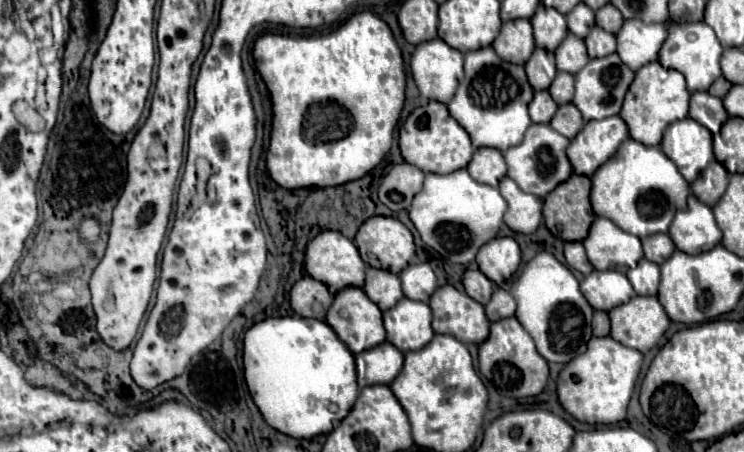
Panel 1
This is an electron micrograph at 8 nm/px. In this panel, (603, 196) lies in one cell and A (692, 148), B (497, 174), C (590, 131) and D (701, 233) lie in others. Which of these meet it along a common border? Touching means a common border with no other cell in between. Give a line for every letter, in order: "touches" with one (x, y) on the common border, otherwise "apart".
A: touches (674, 163)
B: apart
C: touches (610, 157)
D: touches (677, 212)

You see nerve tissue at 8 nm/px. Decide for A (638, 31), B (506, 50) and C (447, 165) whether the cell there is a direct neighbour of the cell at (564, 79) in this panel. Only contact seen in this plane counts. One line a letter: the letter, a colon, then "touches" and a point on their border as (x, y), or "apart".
A: apart
B: apart
C: apart

